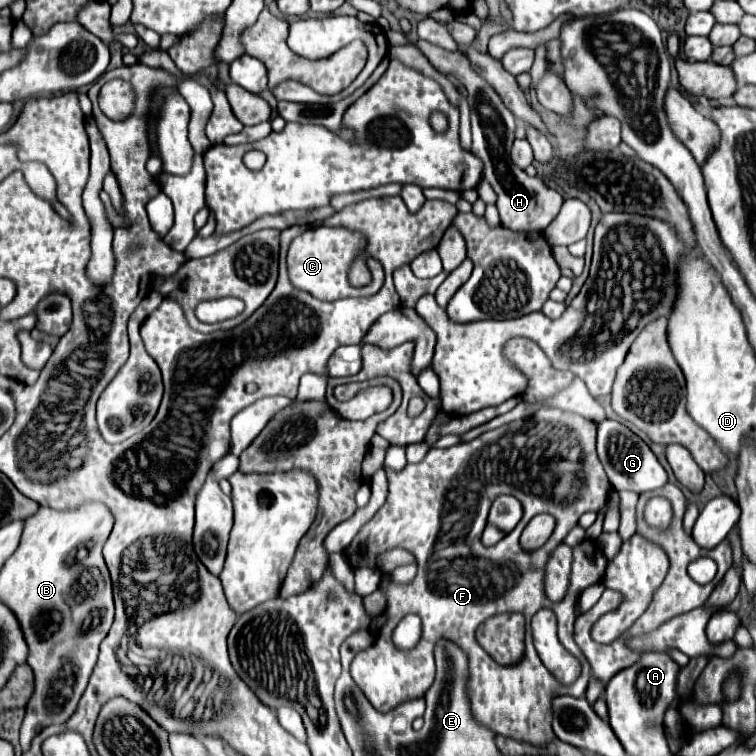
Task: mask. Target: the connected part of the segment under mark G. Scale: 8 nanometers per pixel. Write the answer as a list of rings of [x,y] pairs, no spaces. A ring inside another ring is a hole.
[[[605,419],[597,425],[597,453],[613,489],[617,491],[623,491],[623,489],[635,491],[635,493],[655,491],[655,489],[661,489],[667,481],[667,473],[657,461],[655,453],[649,449],[649,445],[641,437],[637,437],[631,429],[627,429],[617,421]]]

